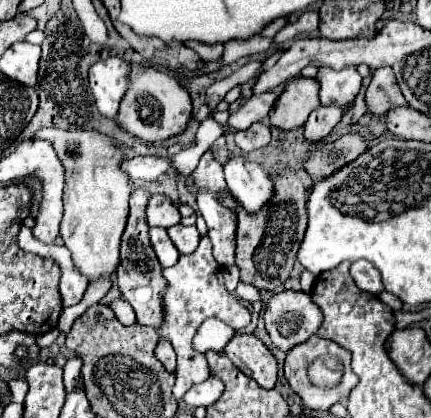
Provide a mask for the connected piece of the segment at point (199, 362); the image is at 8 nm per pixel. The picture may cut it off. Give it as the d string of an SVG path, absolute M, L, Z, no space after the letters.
M207 235L201 237L201 243L199 243L195 253L181 255L177 265L163 269L161 273L167 281L167 289L163 293L163 325L161 325L159 333L163 339L167 339L173 345L173 349L177 353L177 371L175 371L173 395L175 395L175 399L183 399L183 395L195 383L203 383L209 377L209 367L207 367L205 355L197 353L191 345L193 335L197 333L199 325L209 317L217 317L217 319L225 321L231 329L239 331L239 329L245 329L249 325L251 315L249 315L247 307L241 301L237 301L235 295L231 295L225 289L223 267L215 261L215 257L211 253L211 241Z

